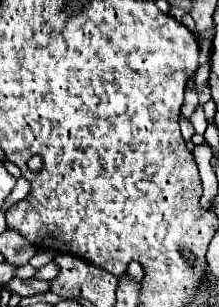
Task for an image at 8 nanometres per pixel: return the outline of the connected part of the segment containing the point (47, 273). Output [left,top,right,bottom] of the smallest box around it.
[34,263,58,281]

